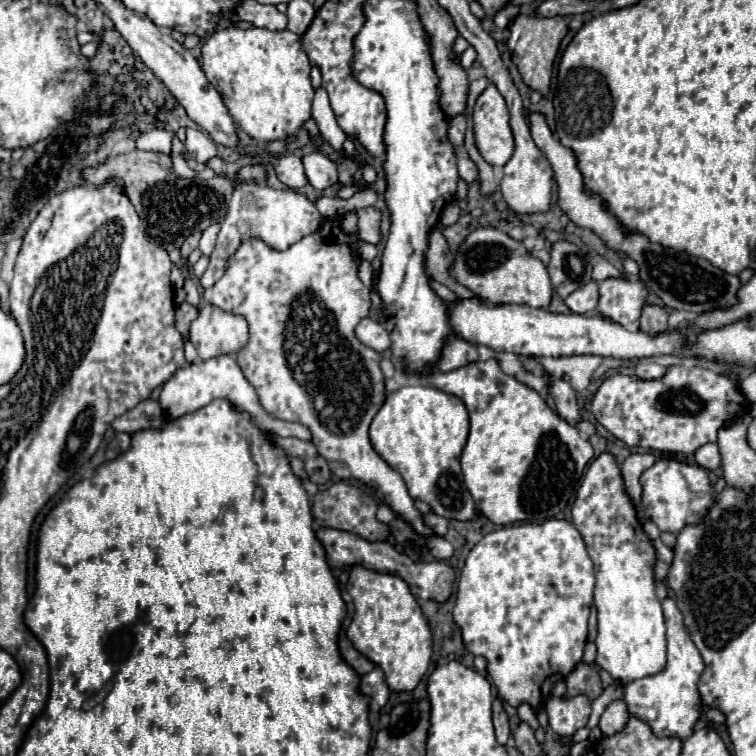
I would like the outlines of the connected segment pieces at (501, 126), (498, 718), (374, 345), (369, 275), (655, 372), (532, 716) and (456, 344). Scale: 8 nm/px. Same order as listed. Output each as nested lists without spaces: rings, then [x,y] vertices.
[[[494,83],[478,97],[474,105],[476,147],[484,161],[492,167],[504,167],[514,153],[514,137],[508,125],[508,109],[504,97]]]
[[[496,699],[492,705],[492,717],[494,717],[496,741],[498,741],[498,745],[506,745],[506,741],[510,737],[510,723],[508,723],[508,715],[506,715],[500,699]]]
[[[366,317],[366,319],[362,319],[358,323],[356,337],[366,347],[370,347],[374,351],[386,351],[390,347],[390,335],[388,335],[388,331],[380,323],[376,323],[374,319],[370,319],[370,317]]]
[[[362,261],[360,263],[360,279],[366,287],[372,287],[374,285],[374,279],[376,279],[376,273],[372,269],[372,265],[368,261]]]
[[[642,359],[636,365],[636,377],[640,379],[660,379],[660,375],[664,375],[666,367],[650,361],[650,359]]]
[[[520,705],[520,707],[518,707],[518,717],[520,717],[522,721],[526,721],[534,731],[540,727],[540,723],[538,723],[538,719],[536,719],[536,711],[534,711],[530,705]]]
[[[448,339],[446,347],[444,347],[444,355],[440,359],[440,363],[436,363],[436,369],[440,371],[454,371],[466,363],[472,363],[478,359],[478,351],[472,343],[464,341],[464,339]]]

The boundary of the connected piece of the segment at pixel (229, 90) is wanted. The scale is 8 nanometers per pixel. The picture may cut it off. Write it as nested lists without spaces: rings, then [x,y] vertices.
[[[220,27],[202,45],[200,57],[202,71],[208,81],[218,89],[232,119],[258,143],[270,143],[274,139],[286,139],[294,135],[302,123],[310,117],[310,103],[314,97],[310,81],[310,61],[300,47],[300,35],[284,29],[240,29],[240,27]]]

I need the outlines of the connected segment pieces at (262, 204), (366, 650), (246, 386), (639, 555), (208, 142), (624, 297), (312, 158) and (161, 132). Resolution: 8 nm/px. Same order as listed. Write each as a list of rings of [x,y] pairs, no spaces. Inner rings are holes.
[[[236,183],[232,198],[228,202],[226,219],[222,223],[222,233],[218,233],[216,249],[210,255],[208,269],[200,277],[200,285],[206,289],[212,283],[216,283],[216,279],[220,279],[220,275],[224,273],[226,257],[232,255],[232,251],[236,251],[240,241],[244,241],[252,235],[258,235],[270,247],[288,249],[292,243],[296,243],[304,235],[318,231],[322,221],[324,221],[324,217],[318,213],[316,205],[304,193],[288,191],[288,189],[272,189],[272,187],[260,185],[260,183]]]
[[[352,567],[350,585],[346,585],[346,589],[356,607],[356,615],[346,631],[352,645],[384,671],[390,691],[402,693],[416,689],[430,665],[432,633],[410,587],[400,577],[380,575],[366,567]]]
[[[220,355],[220,357],[212,357],[208,361],[200,361],[200,363],[190,363],[186,367],[182,367],[180,371],[176,371],[176,375],[172,375],[172,379],[168,379],[168,383],[162,387],[162,393],[158,397],[160,407],[164,411],[170,411],[170,419],[182,417],[184,413],[194,413],[200,407],[208,405],[214,399],[230,399],[232,405],[240,411],[248,411],[252,415],[252,421],[268,433],[276,433],[280,437],[298,437],[302,441],[312,441],[312,433],[308,427],[300,425],[300,423],[288,423],[282,419],[276,419],[272,415],[268,415],[260,403],[258,403],[258,395],[254,391],[254,387],[248,383],[248,379],[244,377],[240,365],[236,363],[234,355]]]
[[[610,453],[588,463],[572,505],[572,519],[594,561],[598,609],[596,665],[608,671],[616,683],[626,685],[636,679],[656,675],[666,669],[666,637],[660,599],[654,591],[656,553],[652,541],[636,519],[634,505],[624,491],[620,467]]]
[[[186,129],[186,151],[194,161],[206,163],[208,159],[218,155],[216,143],[210,139],[208,133],[200,129]]]
[[[606,279],[600,283],[600,301],[596,309],[616,323],[630,325],[638,321],[644,301],[646,285],[640,279]]]
[[[310,153],[302,157],[302,165],[304,165],[304,173],[308,183],[322,191],[334,183],[338,183],[338,171],[336,171],[336,163],[332,163],[326,155],[322,153]]]
[[[150,129],[150,131],[144,131],[138,141],[136,141],[136,147],[142,149],[142,151],[158,151],[158,153],[166,153],[170,155],[172,151],[172,131],[166,131],[166,129]]]

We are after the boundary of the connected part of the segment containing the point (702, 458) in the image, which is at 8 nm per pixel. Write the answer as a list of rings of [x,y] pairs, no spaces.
[[[706,443],[704,447],[700,447],[700,451],[696,451],[696,455],[692,457],[686,457],[686,455],[672,455],[674,459],[690,459],[690,461],[696,461],[698,465],[702,465],[704,469],[718,469],[722,465],[722,455],[718,451],[718,445],[716,443]]]

